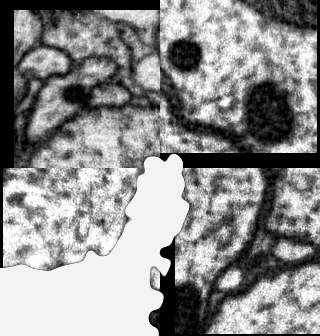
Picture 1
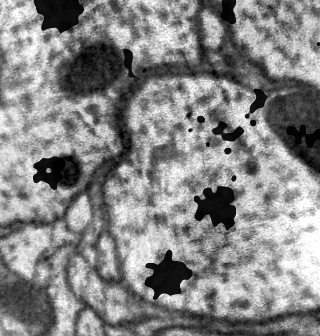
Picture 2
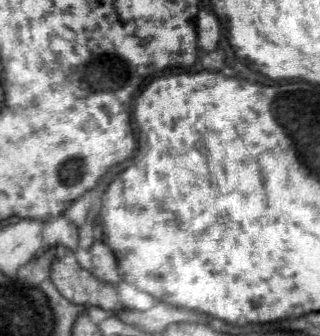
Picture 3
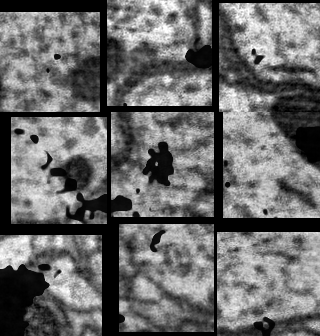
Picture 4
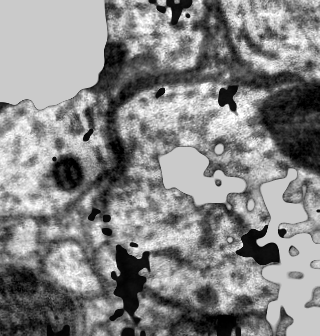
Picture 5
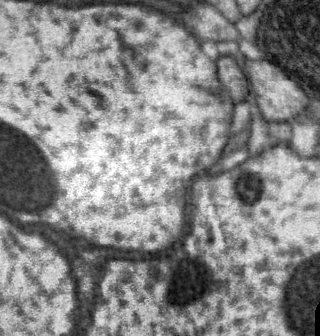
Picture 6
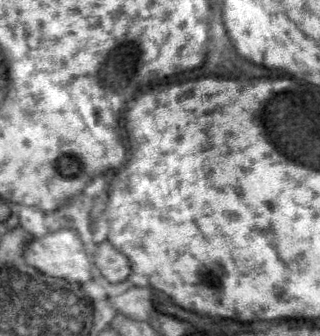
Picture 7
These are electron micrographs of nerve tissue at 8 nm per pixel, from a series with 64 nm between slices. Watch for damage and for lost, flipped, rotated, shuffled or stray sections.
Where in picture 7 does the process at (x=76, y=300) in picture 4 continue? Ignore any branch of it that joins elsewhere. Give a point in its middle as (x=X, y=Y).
(x=58, y=256)

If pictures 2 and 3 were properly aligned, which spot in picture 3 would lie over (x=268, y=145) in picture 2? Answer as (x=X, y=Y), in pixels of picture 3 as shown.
(x=273, y=138)

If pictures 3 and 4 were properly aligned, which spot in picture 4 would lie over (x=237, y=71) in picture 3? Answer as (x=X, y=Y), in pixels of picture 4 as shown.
(x=241, y=75)

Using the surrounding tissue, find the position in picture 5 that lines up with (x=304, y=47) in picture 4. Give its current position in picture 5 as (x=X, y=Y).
(x=298, y=45)

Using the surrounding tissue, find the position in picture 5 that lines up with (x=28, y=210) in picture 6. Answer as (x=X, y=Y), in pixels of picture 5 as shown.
(x=284, y=91)

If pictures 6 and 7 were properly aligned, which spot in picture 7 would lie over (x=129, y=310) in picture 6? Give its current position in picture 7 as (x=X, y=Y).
(x=175, y=20)

